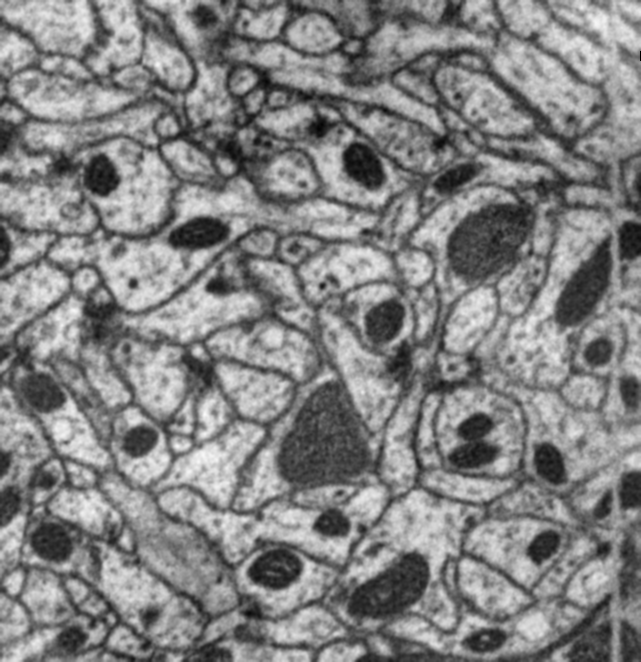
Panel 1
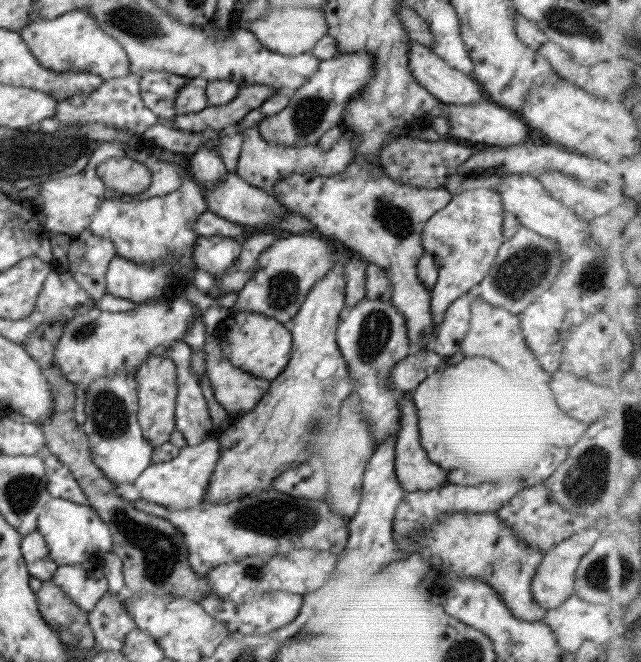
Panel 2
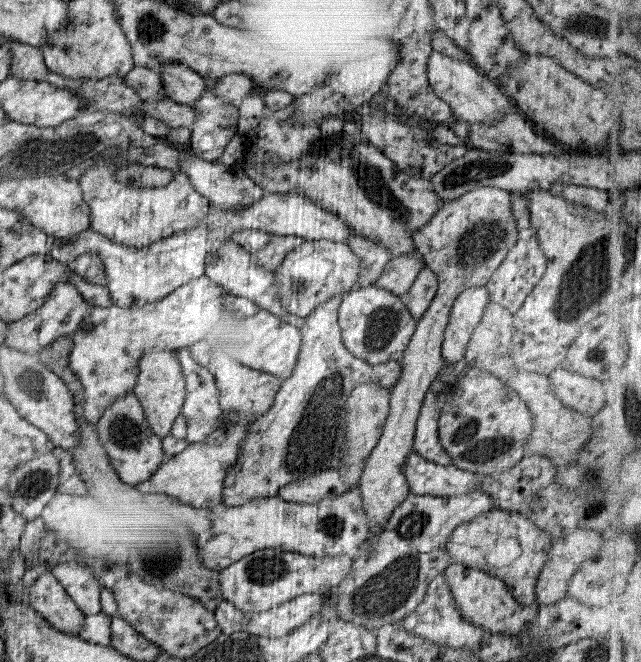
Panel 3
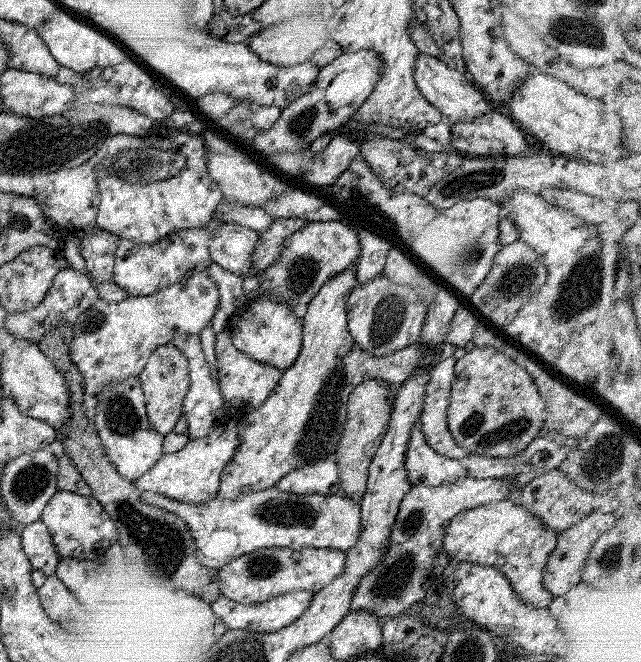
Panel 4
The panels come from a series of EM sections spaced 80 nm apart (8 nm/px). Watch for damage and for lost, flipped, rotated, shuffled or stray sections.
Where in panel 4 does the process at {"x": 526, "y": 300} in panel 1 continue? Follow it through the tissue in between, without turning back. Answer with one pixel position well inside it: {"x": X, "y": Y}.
{"x": 517, "y": 275}

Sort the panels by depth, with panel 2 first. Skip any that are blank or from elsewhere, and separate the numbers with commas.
2, 4, 3, 1

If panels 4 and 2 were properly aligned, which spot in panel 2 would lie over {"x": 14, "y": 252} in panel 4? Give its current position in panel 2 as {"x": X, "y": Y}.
{"x": 8, "y": 260}

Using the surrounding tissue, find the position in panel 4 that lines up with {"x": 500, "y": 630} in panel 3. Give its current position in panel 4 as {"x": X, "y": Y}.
{"x": 506, "y": 622}

